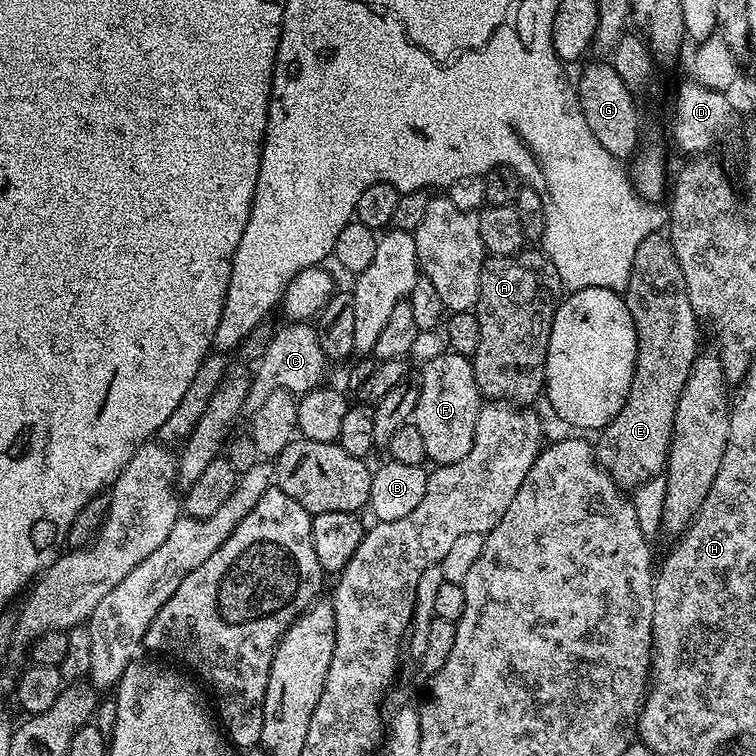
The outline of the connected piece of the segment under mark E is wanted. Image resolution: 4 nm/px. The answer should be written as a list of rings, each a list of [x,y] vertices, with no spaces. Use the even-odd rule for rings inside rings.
[[[663,231],[651,232],[642,238],[622,295],[630,310],[630,318],[634,318],[634,330],[638,334],[636,369],[630,382],[626,406],[618,410],[609,424],[599,429],[597,436],[600,437],[594,440],[594,451],[596,456],[604,456],[604,460],[608,456],[608,464],[618,474],[617,484],[620,485],[623,480],[638,481],[638,476],[645,476],[642,478],[642,484],[645,484],[665,471],[678,398],[682,398],[686,378],[698,355],[698,317],[690,306],[686,278],[682,274],[682,266],[678,266],[672,241]],[[626,458],[644,468],[626,468]]]

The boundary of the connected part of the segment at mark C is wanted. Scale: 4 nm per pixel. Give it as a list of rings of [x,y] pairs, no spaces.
[[[288,322],[272,336],[272,341],[264,348],[260,361],[256,364],[256,372],[251,373],[248,386],[249,409],[255,410],[270,398],[270,394],[278,391],[303,394],[312,391],[321,383],[324,376],[326,357],[322,354],[322,346],[318,346],[318,334],[315,327],[308,322]]]

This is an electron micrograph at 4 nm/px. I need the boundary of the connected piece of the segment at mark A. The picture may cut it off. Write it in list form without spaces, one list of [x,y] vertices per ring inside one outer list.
[[[521,250],[514,256],[488,256],[480,275],[480,293],[474,309],[478,318],[478,346],[470,359],[481,397],[488,402],[532,406],[544,392],[546,350],[562,285],[554,266],[539,251]]]

